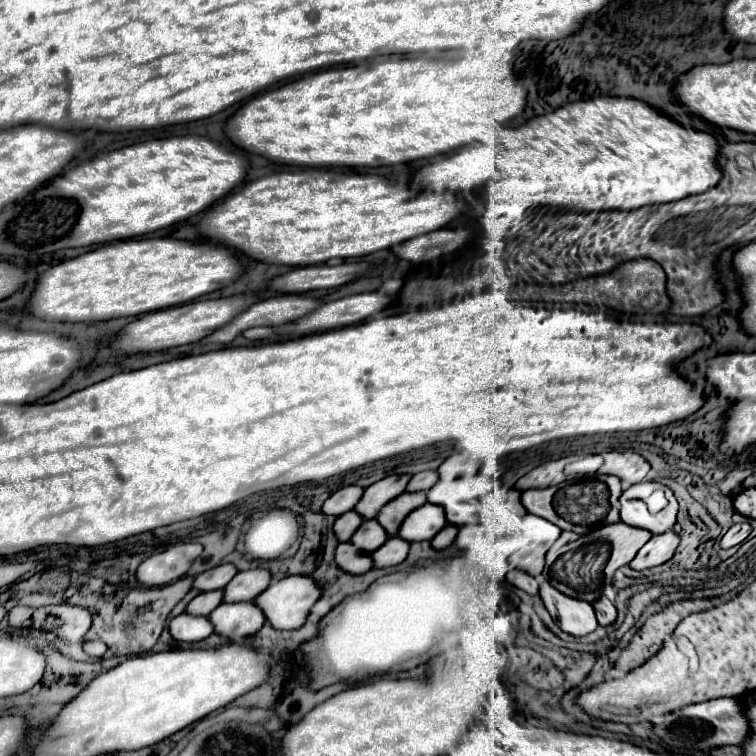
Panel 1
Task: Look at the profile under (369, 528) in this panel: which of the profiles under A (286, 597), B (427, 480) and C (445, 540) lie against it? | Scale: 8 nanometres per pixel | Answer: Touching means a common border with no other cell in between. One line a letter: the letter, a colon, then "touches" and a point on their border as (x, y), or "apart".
A: apart
B: apart
C: apart

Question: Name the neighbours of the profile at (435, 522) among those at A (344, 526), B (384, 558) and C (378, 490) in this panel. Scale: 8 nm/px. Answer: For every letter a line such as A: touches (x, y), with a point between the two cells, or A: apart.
A: apart
B: touches (403, 538)
C: apart

